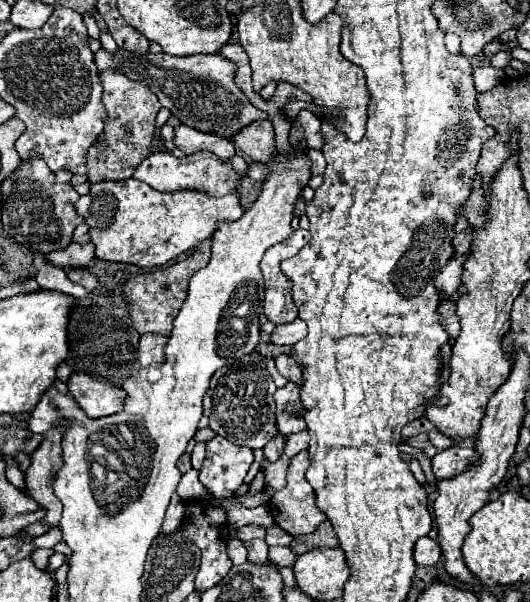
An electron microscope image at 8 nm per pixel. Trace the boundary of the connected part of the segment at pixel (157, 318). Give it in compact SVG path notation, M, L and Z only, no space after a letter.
M205 239L197 245L195 253L191 253L185 261L165 265L155 273L137 275L137 277L129 279L123 285L123 293L125 293L125 299L129 301L131 319L133 319L135 329L139 333L159 333L159 335L169 337L171 329L173 329L173 321L175 321L183 301L187 299L187 281L195 275L195 271L203 269L203 265L207 265L209 259L211 259L211 241Z

